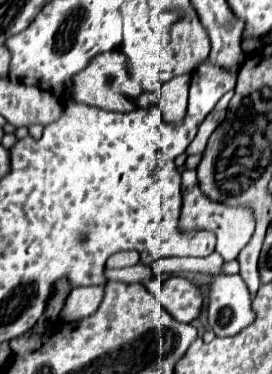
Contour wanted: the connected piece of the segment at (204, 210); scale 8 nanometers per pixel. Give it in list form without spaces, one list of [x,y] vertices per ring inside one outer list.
[[[184,170],[182,173],[182,215],[180,215],[180,229],[208,229],[216,233],[216,251],[222,255],[224,261],[234,261],[238,253],[250,243],[254,233],[254,211],[252,207],[228,207],[222,203],[214,203],[206,199],[206,195],[198,187],[195,170]]]

